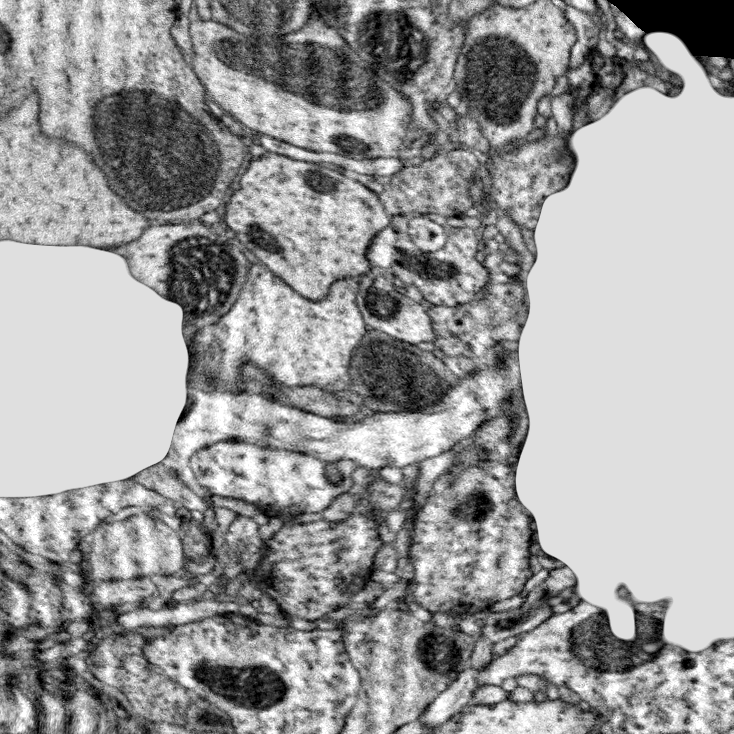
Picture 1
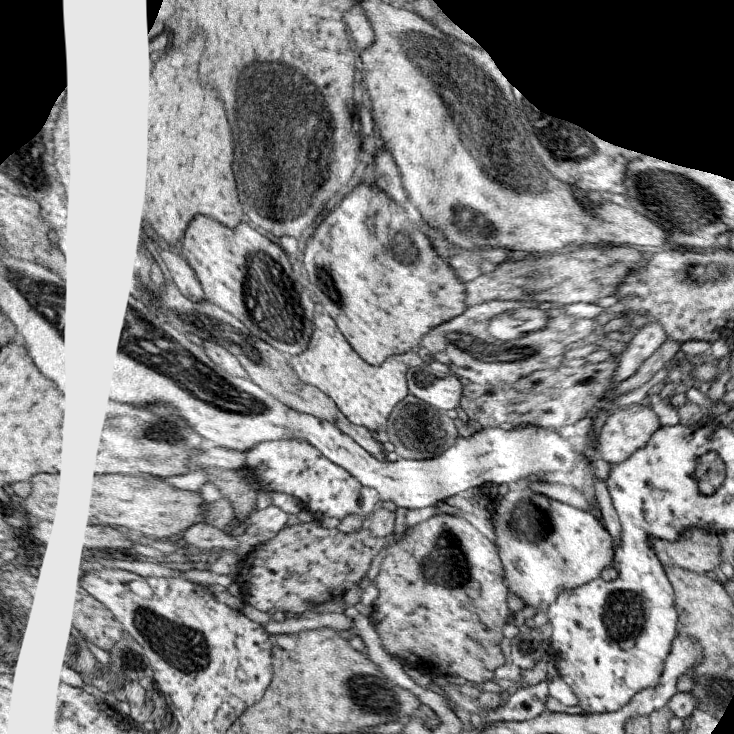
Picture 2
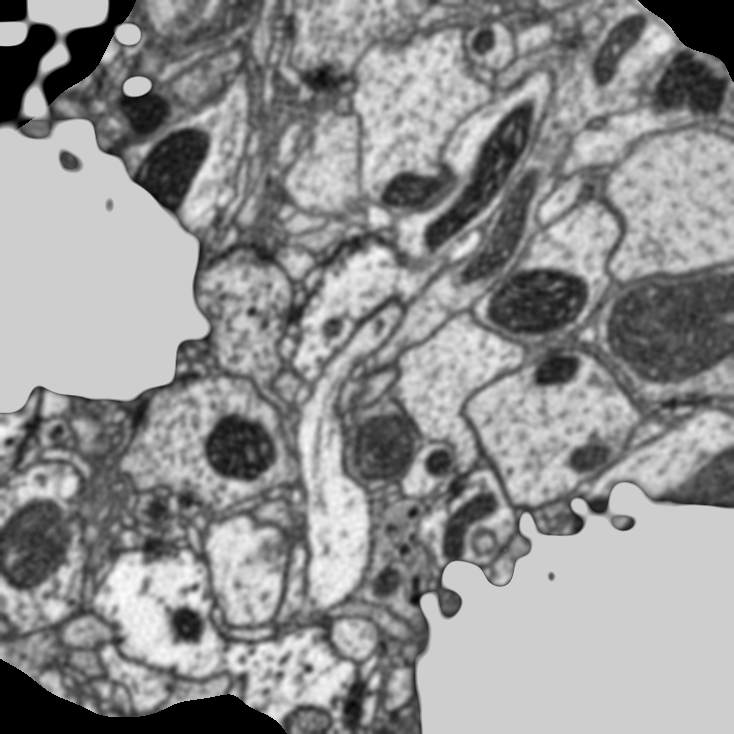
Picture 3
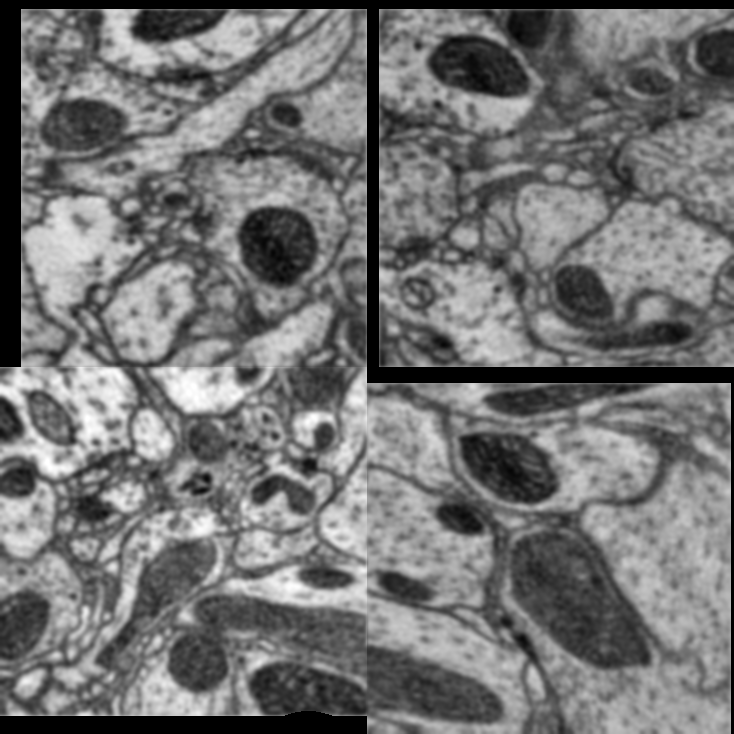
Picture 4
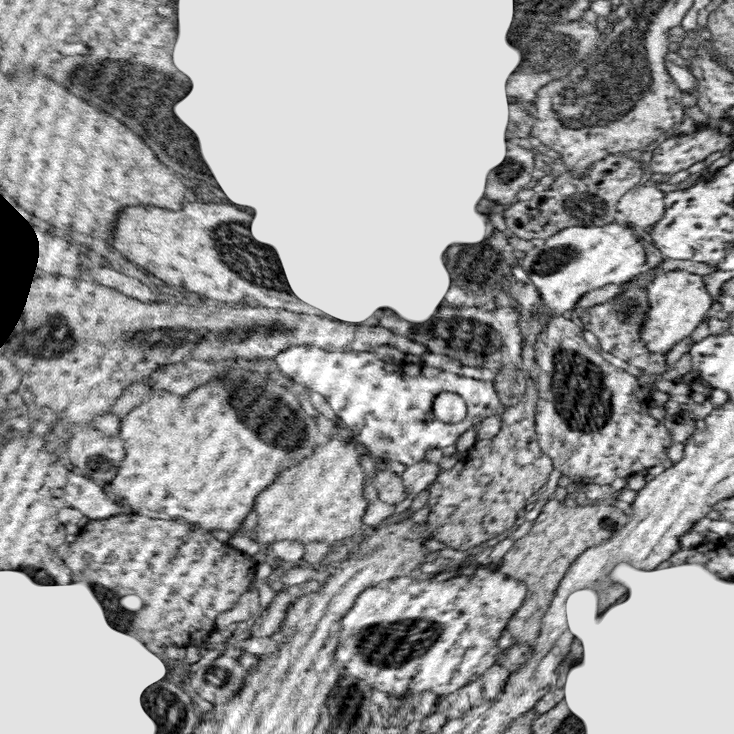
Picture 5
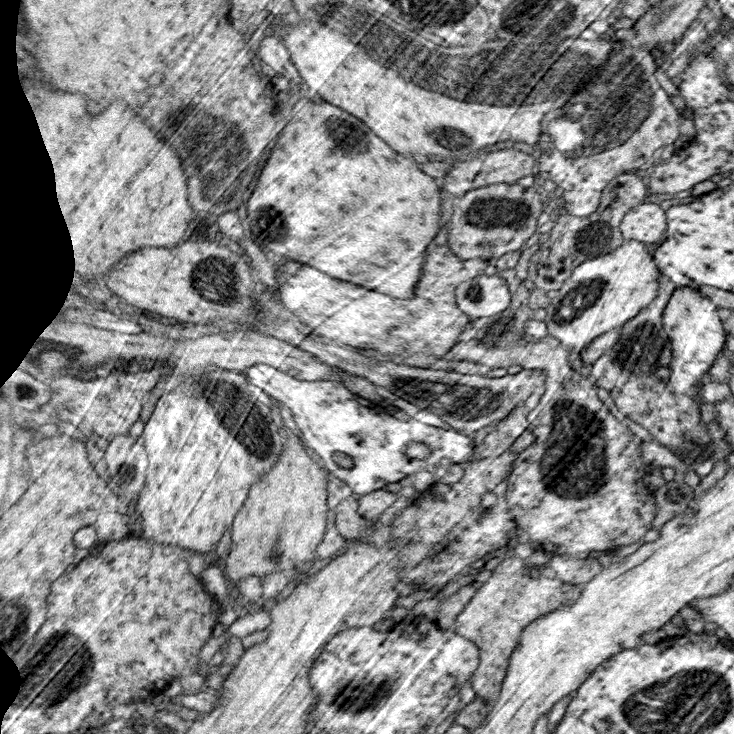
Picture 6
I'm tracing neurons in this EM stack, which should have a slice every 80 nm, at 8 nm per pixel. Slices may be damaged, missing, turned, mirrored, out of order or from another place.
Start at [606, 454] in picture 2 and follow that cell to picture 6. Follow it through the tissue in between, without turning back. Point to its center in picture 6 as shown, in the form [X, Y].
[648, 223]

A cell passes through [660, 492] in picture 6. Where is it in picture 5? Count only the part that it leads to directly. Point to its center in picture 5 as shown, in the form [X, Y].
[682, 421]

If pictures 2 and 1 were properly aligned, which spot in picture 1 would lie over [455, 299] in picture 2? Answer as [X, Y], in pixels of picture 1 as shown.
[374, 208]

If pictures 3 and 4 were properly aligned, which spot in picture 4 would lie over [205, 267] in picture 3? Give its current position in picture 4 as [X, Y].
[419, 141]

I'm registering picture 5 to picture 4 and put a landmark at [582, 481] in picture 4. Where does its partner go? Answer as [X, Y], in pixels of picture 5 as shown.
[198, 236]

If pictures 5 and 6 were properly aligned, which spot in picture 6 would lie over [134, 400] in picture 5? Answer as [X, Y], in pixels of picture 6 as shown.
[150, 413]

